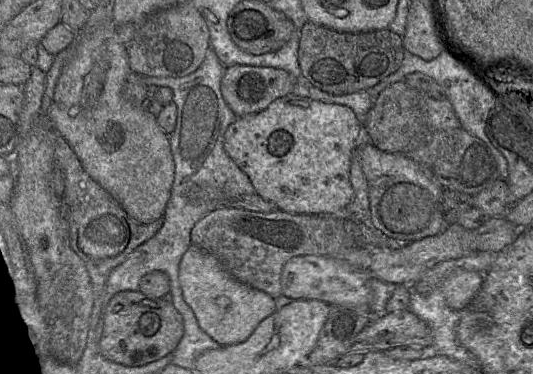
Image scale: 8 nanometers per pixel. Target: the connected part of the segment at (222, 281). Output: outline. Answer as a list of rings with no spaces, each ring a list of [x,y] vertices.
[[[195,244],[189,246],[181,259],[179,282],[200,328],[221,346],[244,342],[262,320],[277,310],[271,296],[235,279],[217,257]]]

